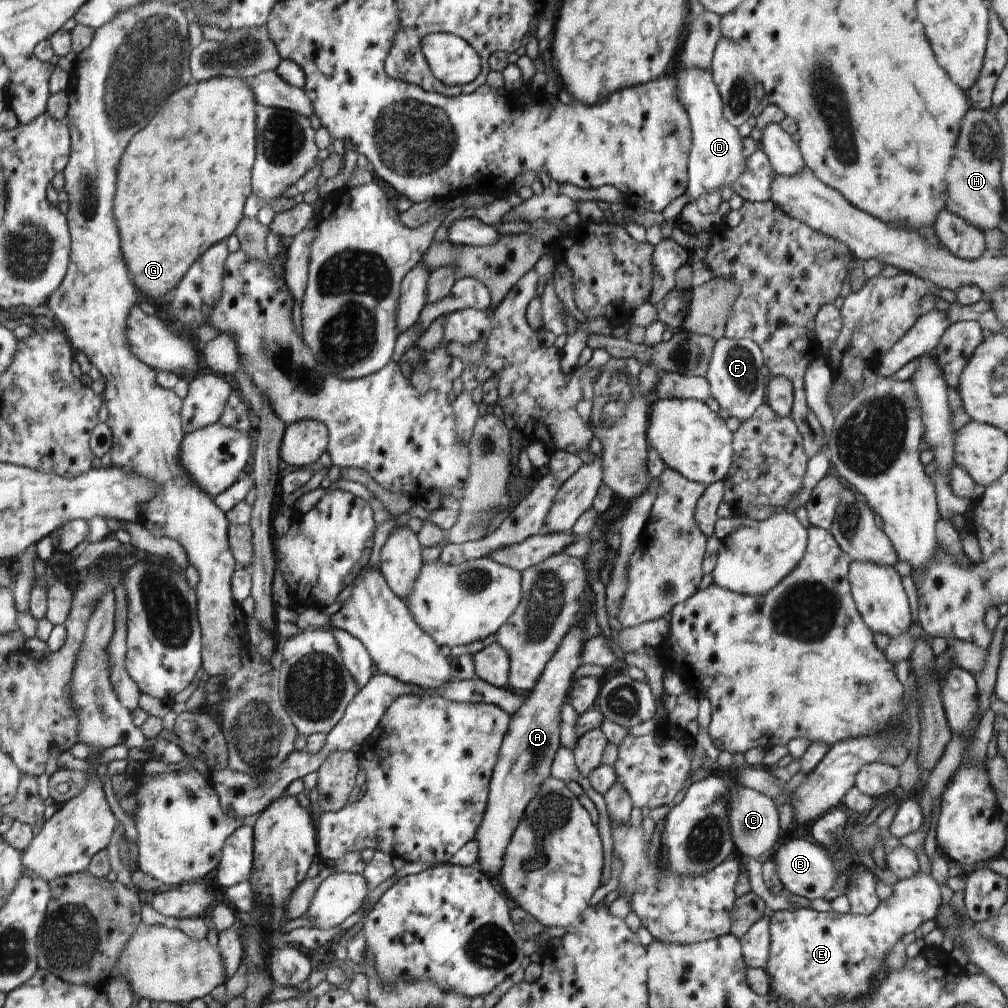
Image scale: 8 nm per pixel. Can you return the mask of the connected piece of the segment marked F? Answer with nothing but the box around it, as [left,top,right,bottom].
[705,336,772,422]

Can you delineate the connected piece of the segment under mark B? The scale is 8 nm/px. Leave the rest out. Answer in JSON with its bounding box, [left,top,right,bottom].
[771,839,838,901]

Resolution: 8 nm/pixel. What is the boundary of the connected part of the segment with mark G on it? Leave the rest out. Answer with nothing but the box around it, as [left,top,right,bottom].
[116,77,256,300]

